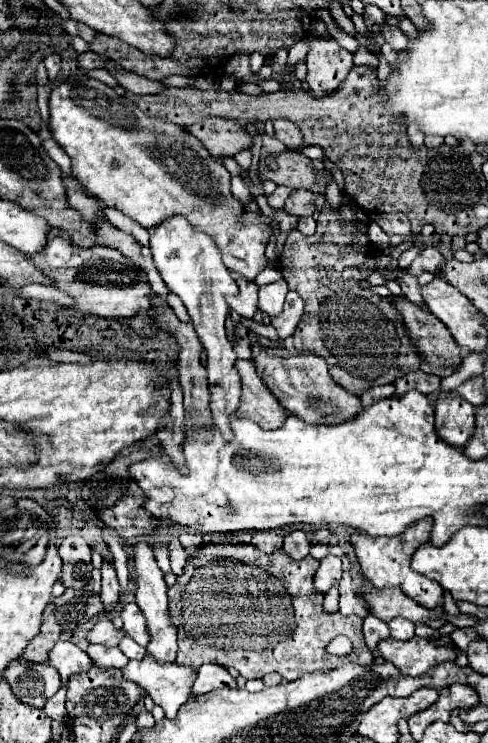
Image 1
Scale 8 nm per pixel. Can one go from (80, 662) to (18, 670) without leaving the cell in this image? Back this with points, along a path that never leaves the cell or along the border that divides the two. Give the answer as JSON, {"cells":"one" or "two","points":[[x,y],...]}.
{"cells":"two","points":[[48,663],[50,664],[50,667],[54,668],[54,671],[58,672],[62,684]]}

